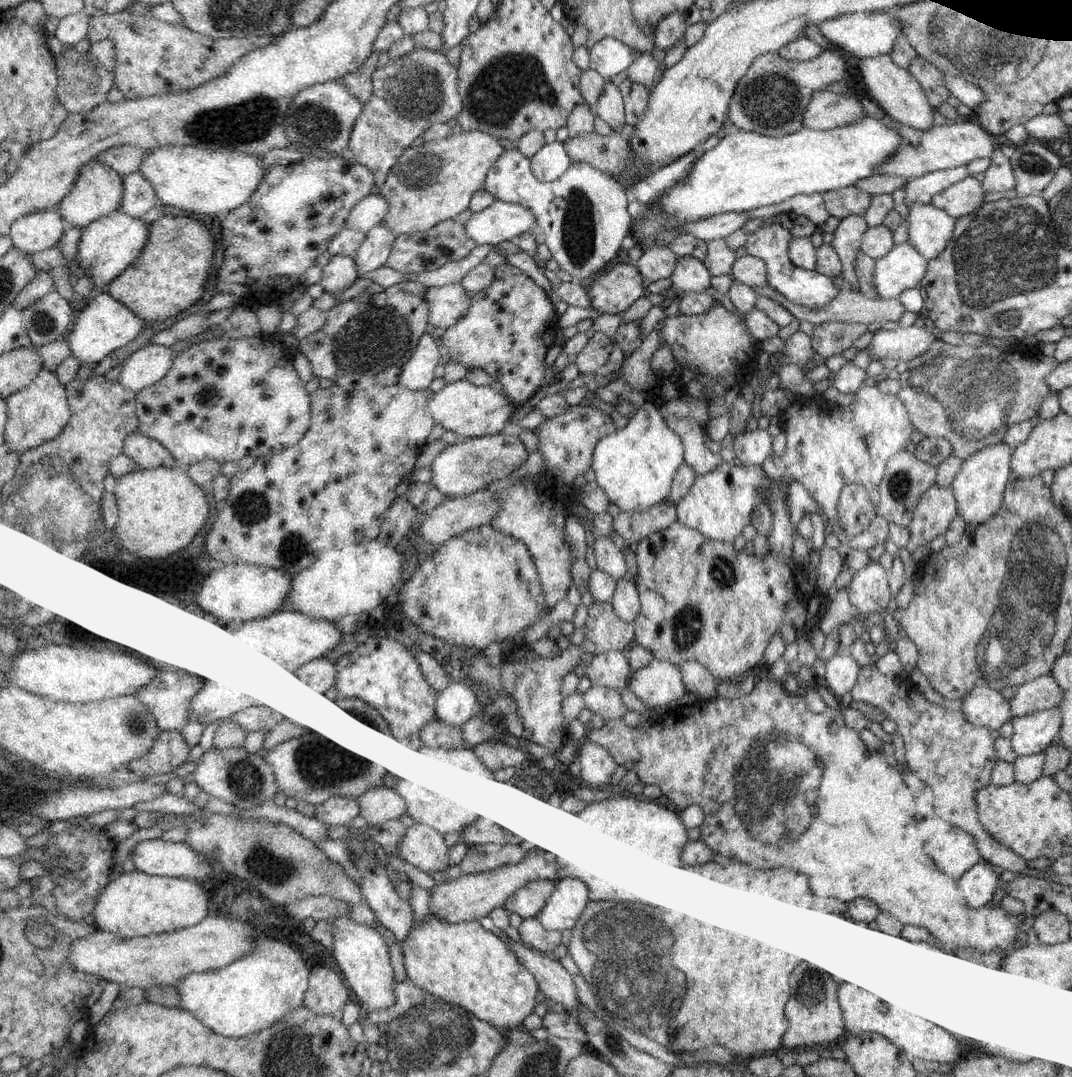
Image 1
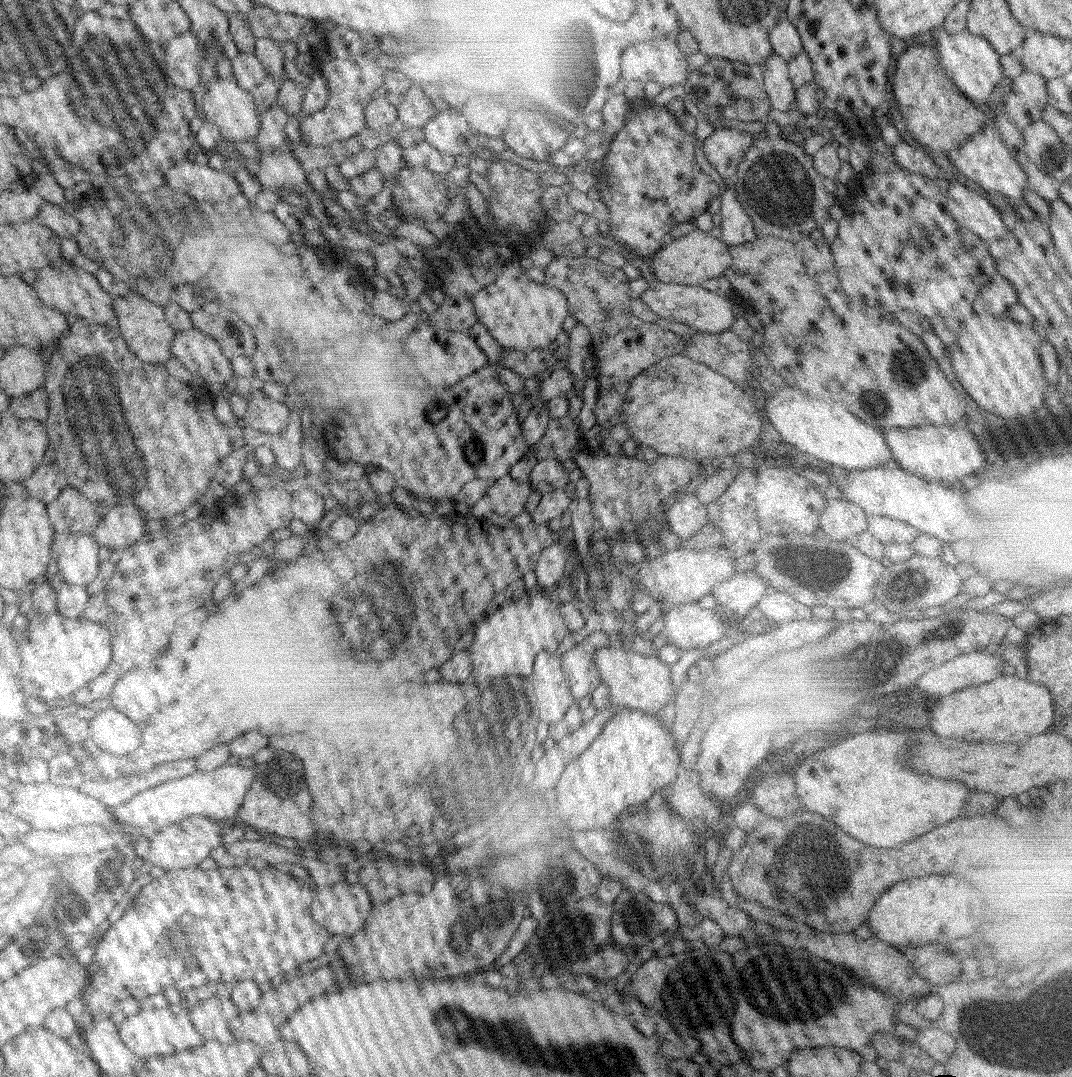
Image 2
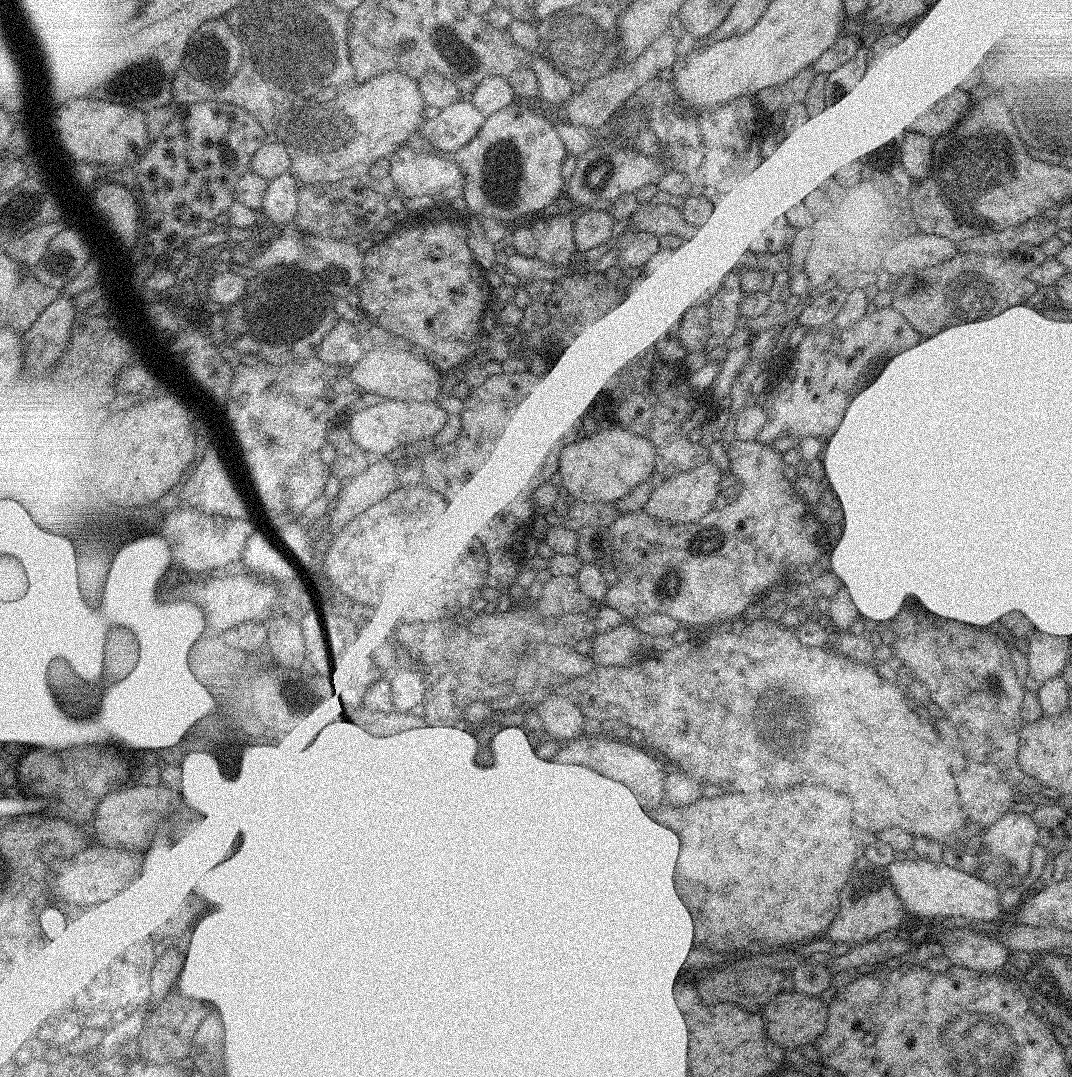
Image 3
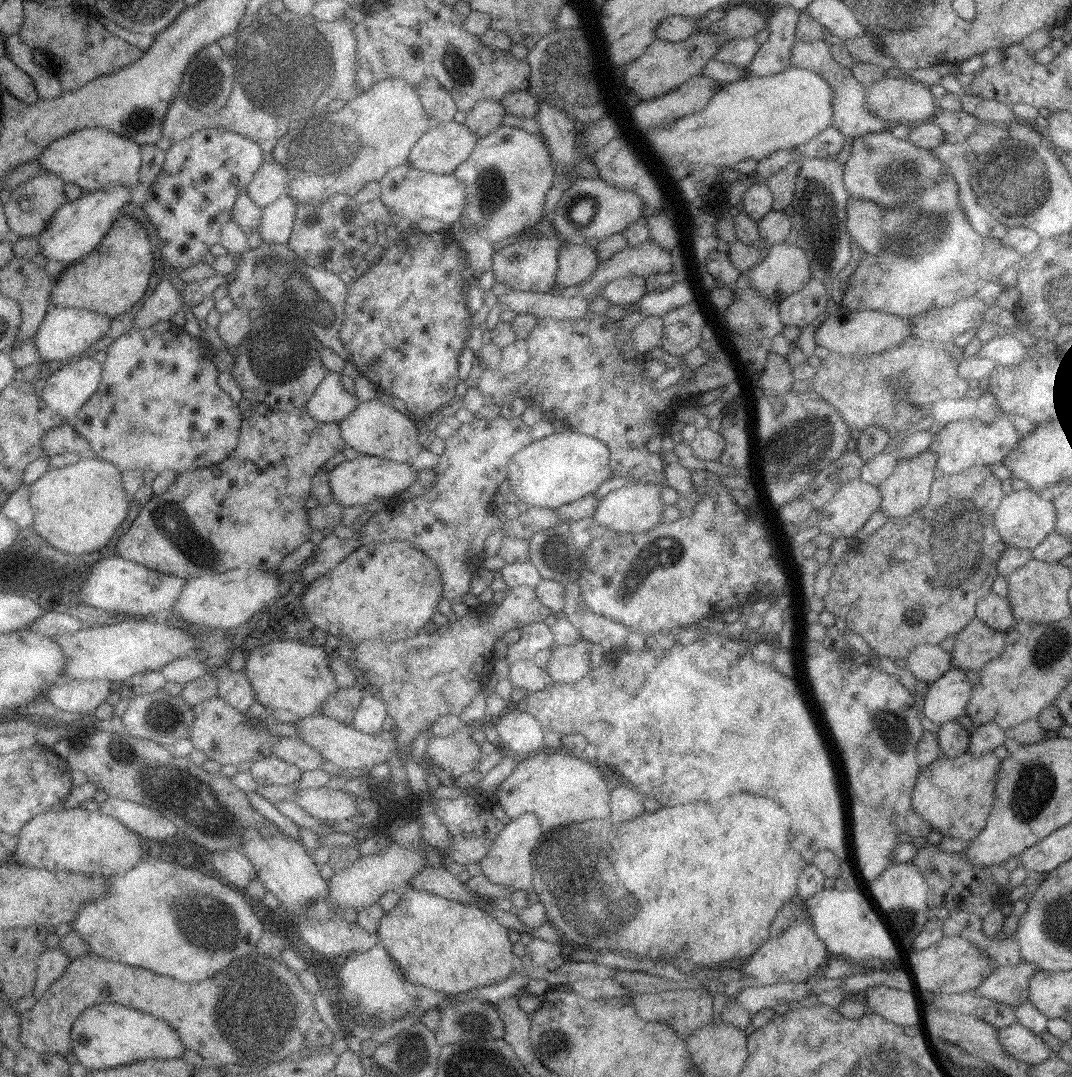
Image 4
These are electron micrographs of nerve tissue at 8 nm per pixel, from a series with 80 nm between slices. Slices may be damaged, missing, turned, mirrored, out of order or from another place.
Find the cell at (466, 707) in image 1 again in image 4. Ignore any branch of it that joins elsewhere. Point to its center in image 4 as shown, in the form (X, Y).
(373, 713)

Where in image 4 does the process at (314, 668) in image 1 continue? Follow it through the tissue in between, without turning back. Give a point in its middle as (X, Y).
(235, 687)

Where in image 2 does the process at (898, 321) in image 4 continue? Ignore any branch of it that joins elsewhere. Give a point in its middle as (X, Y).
(202, 184)

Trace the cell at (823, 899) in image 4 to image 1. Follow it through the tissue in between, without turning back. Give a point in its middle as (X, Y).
(864, 1010)

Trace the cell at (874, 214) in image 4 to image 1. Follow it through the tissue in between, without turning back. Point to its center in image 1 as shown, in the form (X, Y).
(929, 228)

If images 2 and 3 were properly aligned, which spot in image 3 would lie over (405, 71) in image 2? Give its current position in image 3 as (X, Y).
(673, 171)

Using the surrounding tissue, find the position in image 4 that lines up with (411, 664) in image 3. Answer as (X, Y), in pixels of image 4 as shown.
(380, 683)

